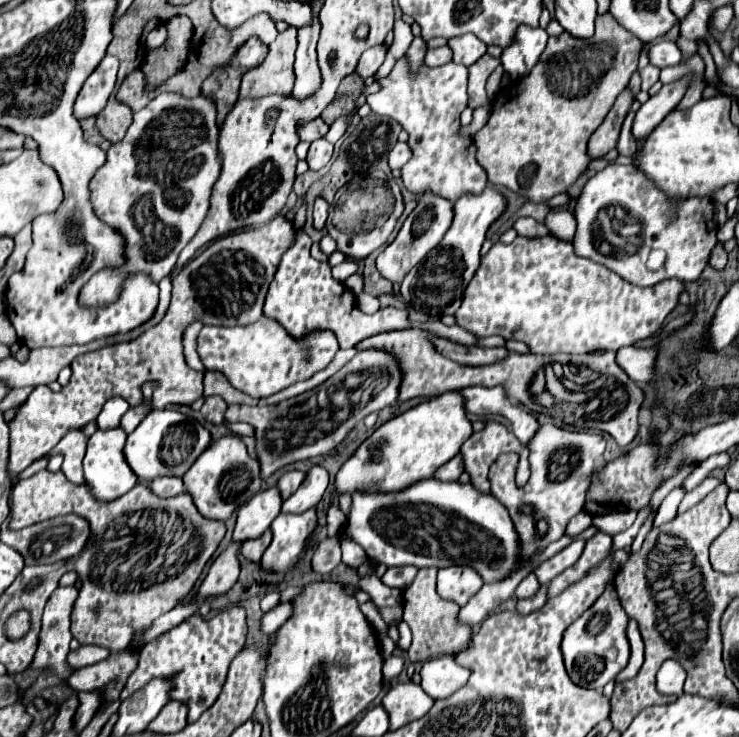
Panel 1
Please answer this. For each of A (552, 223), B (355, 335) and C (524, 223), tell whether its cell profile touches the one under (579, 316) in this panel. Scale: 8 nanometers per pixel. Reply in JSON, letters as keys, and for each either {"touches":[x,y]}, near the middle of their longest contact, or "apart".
{"A":{"touches":[560,237]},"B":{"touches":[468,330]},"C":{"touches":[534,235]}}

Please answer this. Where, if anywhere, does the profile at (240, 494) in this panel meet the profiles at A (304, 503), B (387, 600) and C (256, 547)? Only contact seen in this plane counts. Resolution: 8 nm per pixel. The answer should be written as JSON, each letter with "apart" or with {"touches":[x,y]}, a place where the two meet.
{"A":"apart","B":"apart","C":"apart"}

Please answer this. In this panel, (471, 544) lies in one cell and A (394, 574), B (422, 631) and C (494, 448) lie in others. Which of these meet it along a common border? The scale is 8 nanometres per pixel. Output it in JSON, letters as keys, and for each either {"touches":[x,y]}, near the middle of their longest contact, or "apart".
{"A":{"touches":[404,565]},"B":{"touches":[429,566]},"C":{"touches":[478,490]}}

